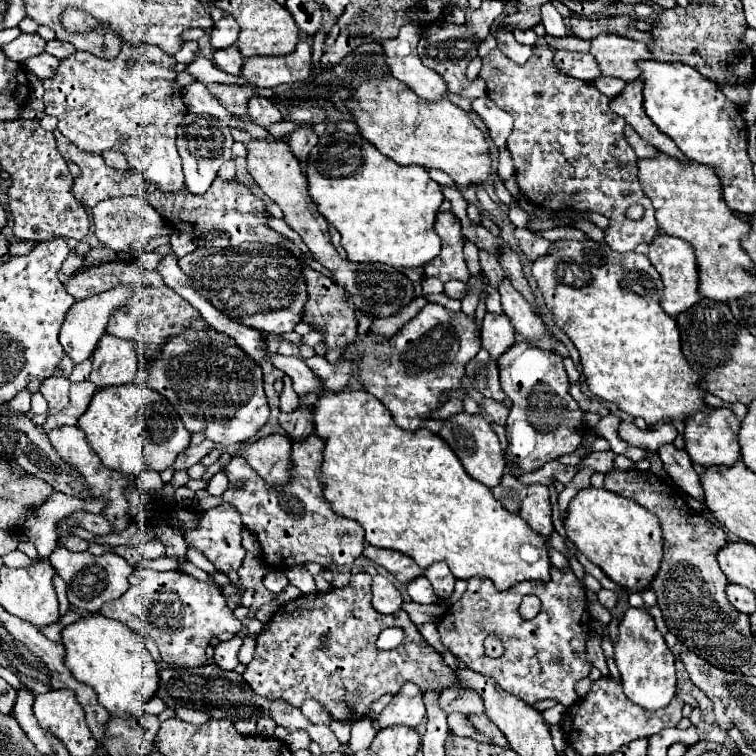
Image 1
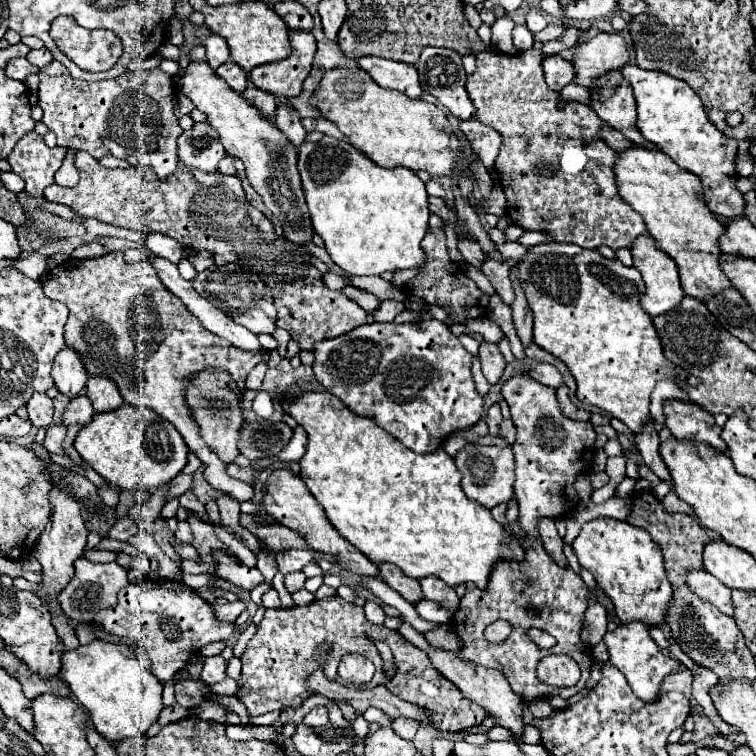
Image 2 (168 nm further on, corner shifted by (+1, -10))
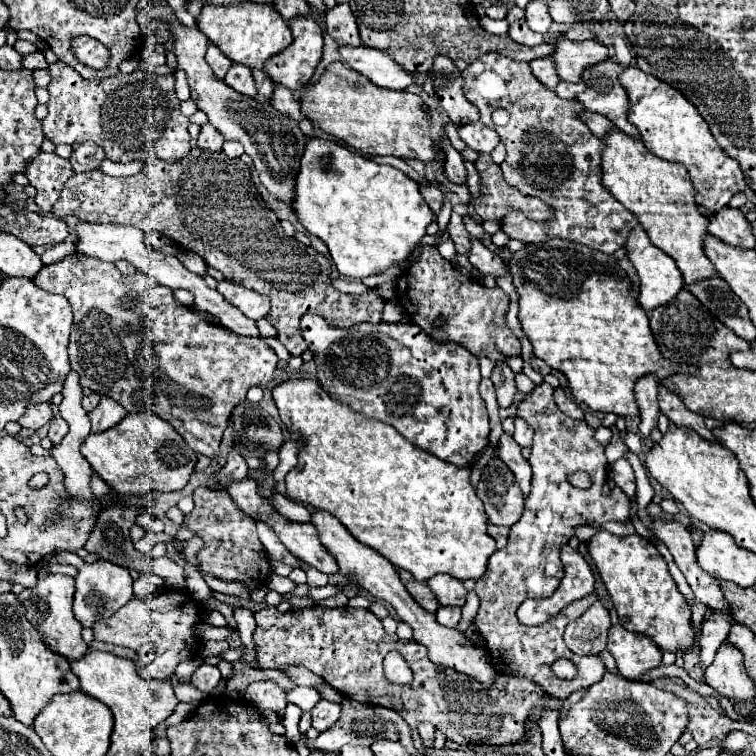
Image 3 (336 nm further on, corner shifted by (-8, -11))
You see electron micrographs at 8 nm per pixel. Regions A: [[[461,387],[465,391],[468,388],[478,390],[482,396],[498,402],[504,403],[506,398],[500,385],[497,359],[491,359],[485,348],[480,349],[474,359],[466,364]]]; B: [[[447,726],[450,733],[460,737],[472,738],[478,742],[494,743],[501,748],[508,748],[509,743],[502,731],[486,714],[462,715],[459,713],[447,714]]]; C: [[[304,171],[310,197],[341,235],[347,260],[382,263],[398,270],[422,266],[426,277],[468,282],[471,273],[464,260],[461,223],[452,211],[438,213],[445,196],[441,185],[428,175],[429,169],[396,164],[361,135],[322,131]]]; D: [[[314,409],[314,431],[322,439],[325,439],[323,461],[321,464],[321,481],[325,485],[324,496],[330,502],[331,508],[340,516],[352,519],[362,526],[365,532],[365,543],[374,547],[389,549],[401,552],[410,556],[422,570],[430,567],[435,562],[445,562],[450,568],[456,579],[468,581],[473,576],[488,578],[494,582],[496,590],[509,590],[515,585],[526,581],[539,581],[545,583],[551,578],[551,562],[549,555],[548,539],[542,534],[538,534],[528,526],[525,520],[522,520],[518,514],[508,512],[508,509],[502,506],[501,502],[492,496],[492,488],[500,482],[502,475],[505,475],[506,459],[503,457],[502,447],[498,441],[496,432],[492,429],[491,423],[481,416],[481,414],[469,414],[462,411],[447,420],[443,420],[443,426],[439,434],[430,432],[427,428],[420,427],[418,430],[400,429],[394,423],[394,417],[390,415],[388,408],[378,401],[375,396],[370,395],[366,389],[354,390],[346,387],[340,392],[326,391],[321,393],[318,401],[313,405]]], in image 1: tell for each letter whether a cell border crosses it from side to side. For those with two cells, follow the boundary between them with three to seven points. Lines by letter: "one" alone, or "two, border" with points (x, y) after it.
A: one
B: two, border (467, 715), (466, 719), (471, 725), (484, 734), (491, 742)
C: two, border (438, 213), (435, 216), (433, 230), (442, 242), (441, 248), (432, 259), (422, 266)
D: two, border (438, 435), (453, 451), (465, 470), (488, 488)

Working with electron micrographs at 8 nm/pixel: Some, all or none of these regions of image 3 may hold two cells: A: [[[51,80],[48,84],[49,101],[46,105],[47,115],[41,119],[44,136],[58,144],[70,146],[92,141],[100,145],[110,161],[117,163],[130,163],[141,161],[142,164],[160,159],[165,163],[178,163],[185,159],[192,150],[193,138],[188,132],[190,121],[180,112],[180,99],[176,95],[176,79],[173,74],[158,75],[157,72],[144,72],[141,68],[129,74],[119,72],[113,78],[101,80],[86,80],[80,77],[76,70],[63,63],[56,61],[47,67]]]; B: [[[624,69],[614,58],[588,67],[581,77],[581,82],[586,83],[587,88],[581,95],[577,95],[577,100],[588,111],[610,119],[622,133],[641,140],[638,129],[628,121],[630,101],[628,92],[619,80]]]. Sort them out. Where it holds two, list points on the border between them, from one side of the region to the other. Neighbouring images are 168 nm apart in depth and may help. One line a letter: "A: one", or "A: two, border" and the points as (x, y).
A: one
B: one

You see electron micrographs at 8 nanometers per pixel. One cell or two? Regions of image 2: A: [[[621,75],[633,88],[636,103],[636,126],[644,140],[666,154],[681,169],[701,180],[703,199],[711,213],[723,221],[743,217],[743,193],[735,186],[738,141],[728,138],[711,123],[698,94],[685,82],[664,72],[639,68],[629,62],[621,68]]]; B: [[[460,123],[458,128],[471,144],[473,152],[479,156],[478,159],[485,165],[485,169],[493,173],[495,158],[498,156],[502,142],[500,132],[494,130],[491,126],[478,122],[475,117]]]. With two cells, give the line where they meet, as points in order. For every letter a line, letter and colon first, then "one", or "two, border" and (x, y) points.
A: one
B: one

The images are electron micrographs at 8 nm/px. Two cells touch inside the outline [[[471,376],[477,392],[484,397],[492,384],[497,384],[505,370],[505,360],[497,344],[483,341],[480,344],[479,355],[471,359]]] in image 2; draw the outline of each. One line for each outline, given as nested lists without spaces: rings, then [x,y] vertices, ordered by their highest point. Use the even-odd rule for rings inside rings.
[[[483,341],[480,344],[478,356],[481,358],[481,370],[487,382],[491,385],[497,384],[501,380],[501,376],[503,376],[503,370],[506,368],[503,354],[501,354],[498,345]]]
[[[474,356],[471,360],[471,376],[473,376],[473,381],[477,392],[484,397],[489,392],[490,387],[492,386],[487,382],[487,379],[483,376],[481,370],[481,362],[479,356]]]

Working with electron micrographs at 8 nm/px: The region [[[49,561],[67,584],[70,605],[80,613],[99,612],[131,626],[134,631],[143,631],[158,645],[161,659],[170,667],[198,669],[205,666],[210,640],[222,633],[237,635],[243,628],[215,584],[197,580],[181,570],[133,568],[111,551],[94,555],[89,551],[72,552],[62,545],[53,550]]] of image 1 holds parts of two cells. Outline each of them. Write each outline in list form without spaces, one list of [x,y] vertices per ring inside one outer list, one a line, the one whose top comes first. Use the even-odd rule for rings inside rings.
[[[62,545],[53,550],[49,561],[58,576],[67,584],[70,605],[75,606],[80,613],[99,612],[103,604],[120,598],[128,590],[130,575],[135,570],[128,561],[111,551],[94,555],[89,551],[72,552]]]
[[[139,566],[130,575],[128,590],[120,598],[103,604],[99,613],[146,633],[170,667],[198,669],[206,665],[206,648],[212,638],[222,633],[237,635],[243,628],[232,611],[215,584],[197,580],[178,569],[159,571]]]

